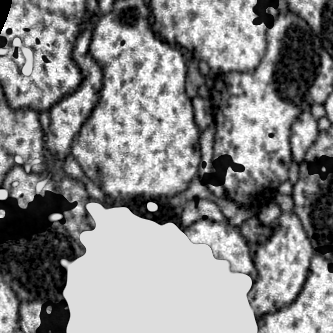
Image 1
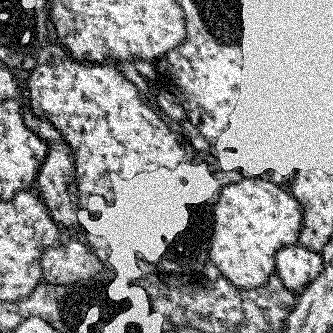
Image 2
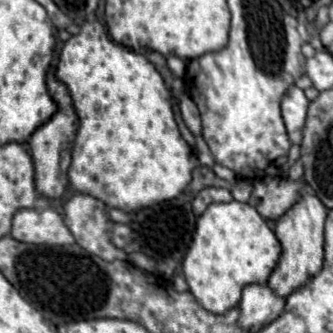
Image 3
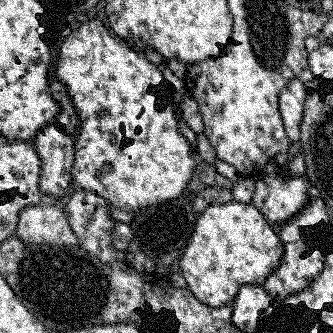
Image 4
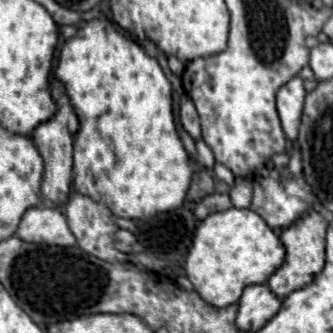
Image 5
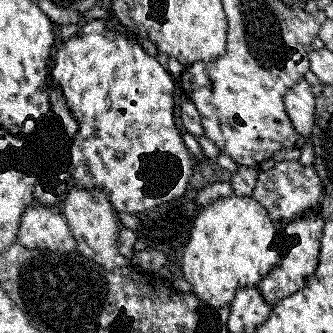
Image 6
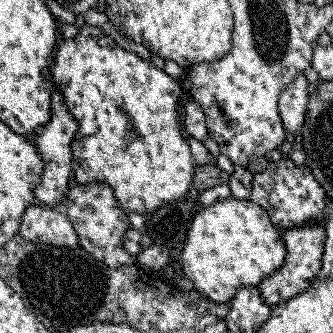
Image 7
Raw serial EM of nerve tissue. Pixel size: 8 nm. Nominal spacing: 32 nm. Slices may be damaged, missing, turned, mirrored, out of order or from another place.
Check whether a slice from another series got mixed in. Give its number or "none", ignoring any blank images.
none

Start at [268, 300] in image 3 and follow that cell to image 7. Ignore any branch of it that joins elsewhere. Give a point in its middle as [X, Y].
[248, 313]

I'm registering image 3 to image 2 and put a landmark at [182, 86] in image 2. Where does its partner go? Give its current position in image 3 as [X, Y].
[206, 97]

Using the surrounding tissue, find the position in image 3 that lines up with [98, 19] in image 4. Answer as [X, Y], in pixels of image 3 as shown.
[97, 25]

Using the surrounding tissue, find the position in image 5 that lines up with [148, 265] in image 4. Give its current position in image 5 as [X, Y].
[150, 265]

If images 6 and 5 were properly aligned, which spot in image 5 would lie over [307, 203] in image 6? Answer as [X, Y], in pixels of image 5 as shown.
[305, 211]

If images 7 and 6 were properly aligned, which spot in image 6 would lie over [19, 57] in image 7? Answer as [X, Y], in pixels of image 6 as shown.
[15, 61]

